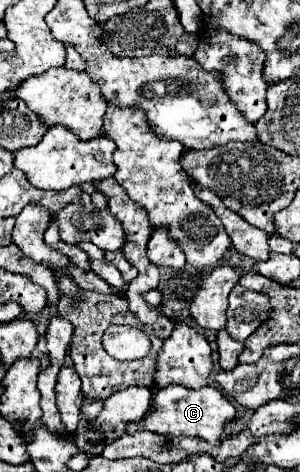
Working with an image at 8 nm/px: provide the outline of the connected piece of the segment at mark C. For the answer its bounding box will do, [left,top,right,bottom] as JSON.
[126,386,236,446]

